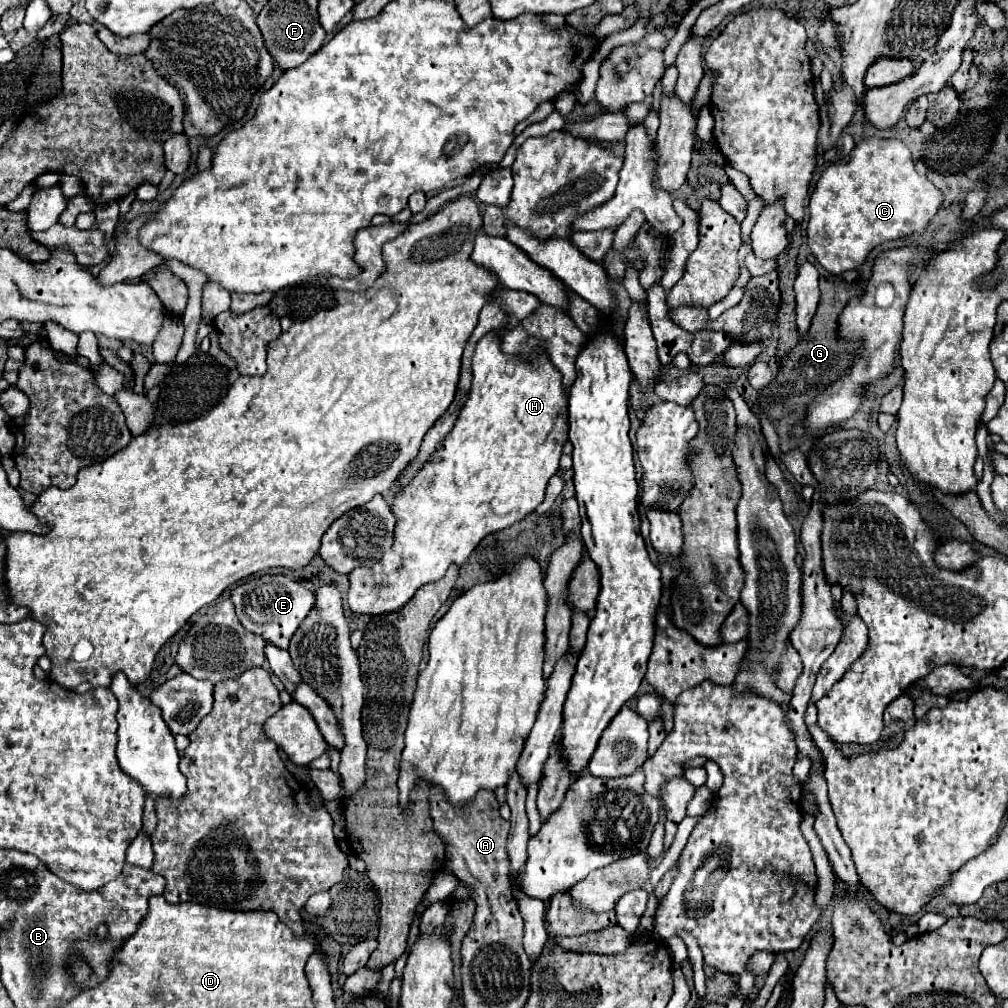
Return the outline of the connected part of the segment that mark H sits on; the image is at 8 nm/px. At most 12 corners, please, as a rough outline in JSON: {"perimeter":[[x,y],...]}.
{"perimeter":[[477,342],[469,400],[389,500],[393,546],[349,574],[401,610],[543,502],[561,374]]}

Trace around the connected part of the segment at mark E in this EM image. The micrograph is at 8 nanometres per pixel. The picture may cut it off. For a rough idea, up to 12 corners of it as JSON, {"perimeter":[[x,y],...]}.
{"perimeter":[[287,576],[237,584],[239,622],[287,650],[313,590]]}

